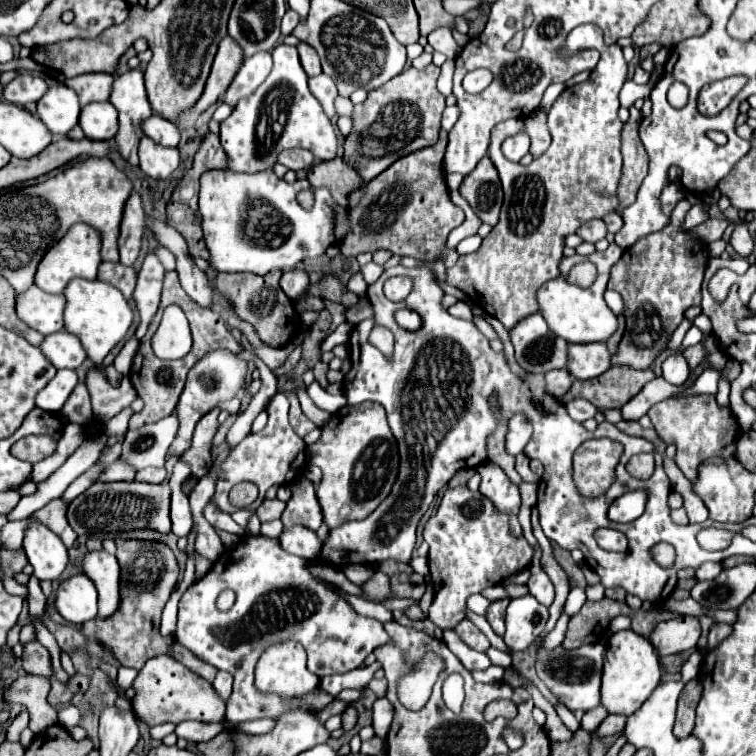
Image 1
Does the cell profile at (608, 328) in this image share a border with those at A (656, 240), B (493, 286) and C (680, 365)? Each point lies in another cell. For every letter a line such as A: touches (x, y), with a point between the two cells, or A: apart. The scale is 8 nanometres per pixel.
A: touches (611, 270)
B: touches (547, 282)
C: apart

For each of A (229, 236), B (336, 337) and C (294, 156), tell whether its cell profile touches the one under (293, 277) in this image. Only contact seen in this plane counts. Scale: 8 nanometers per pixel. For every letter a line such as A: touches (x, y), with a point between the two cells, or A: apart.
A: touches (292, 269)
B: apart
C: apart

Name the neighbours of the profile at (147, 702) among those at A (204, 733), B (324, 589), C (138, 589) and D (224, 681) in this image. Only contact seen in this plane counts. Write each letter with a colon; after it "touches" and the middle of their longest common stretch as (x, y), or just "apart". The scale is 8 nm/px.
A: touches (200, 722)
B: touches (225, 710)
C: touches (180, 662)
D: touches (217, 694)

